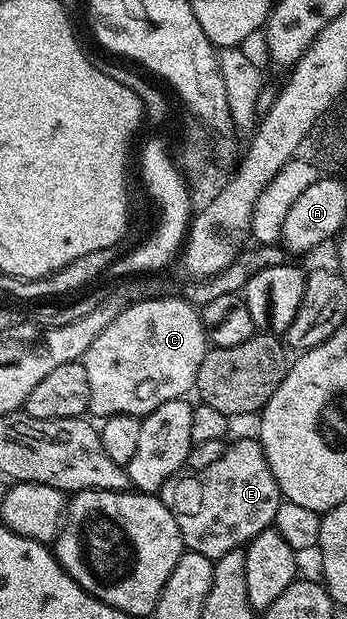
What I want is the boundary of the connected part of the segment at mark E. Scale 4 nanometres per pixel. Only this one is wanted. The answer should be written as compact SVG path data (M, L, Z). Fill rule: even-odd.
M254 437L232 441L221 460L209 464L209 468L176 474L159 489L157 497L173 512L184 547L212 560L246 547L262 530L268 529L281 501L263 445Z

